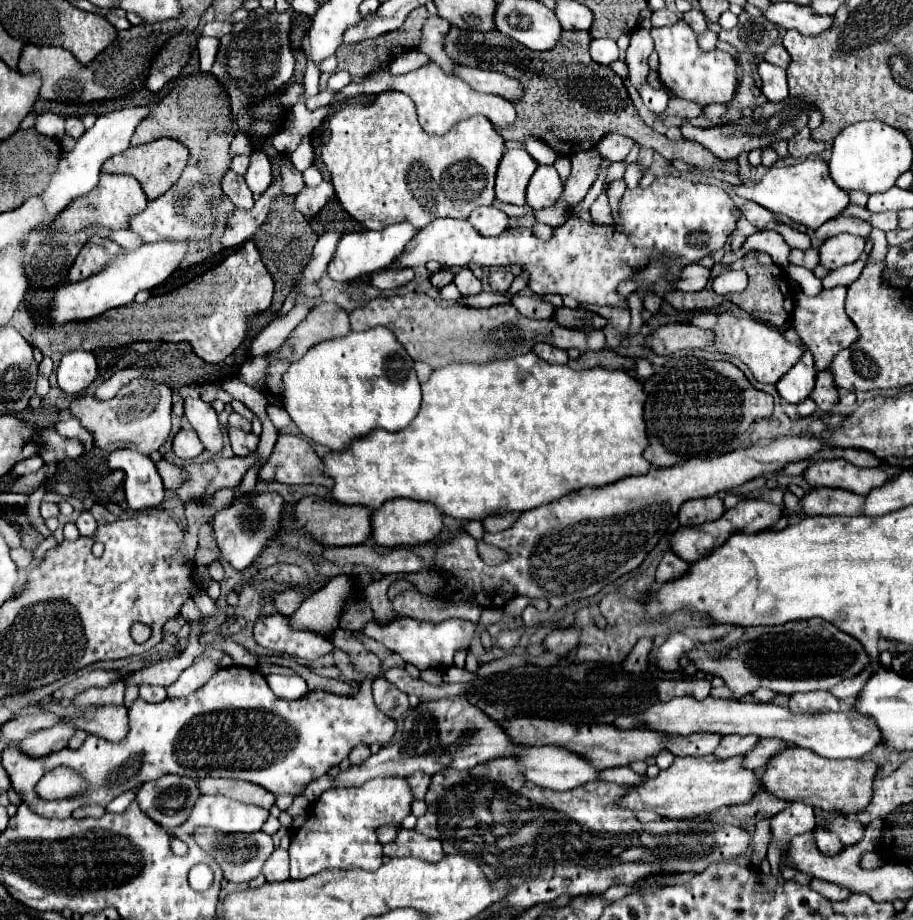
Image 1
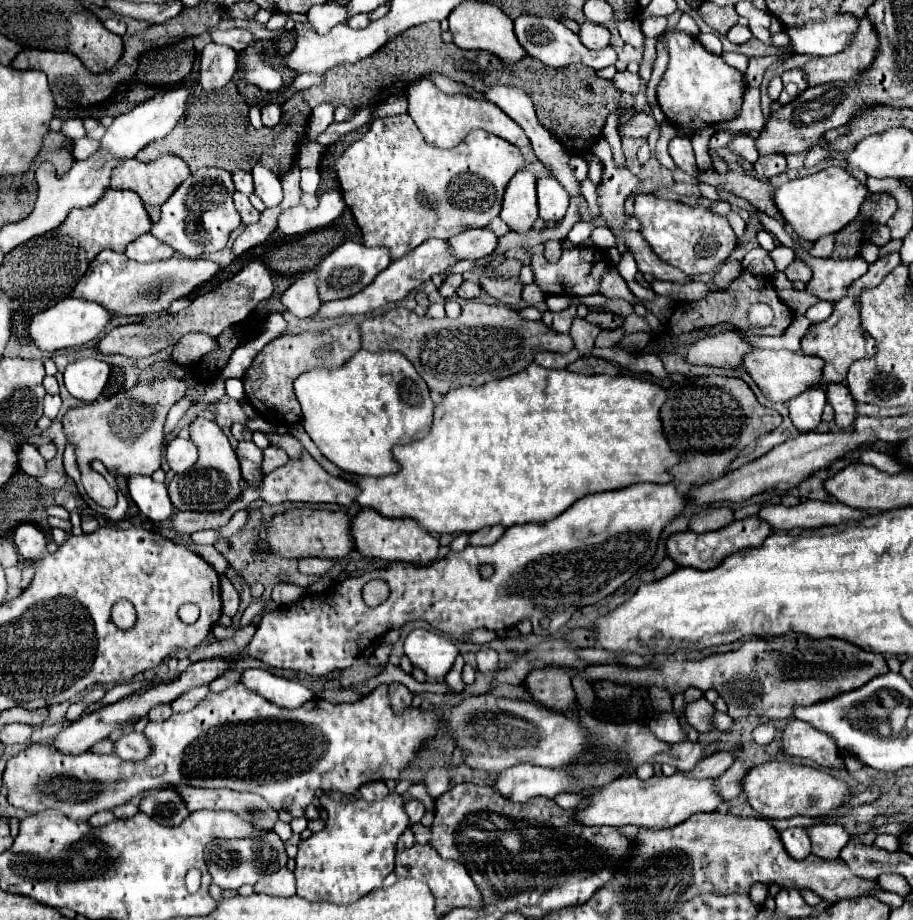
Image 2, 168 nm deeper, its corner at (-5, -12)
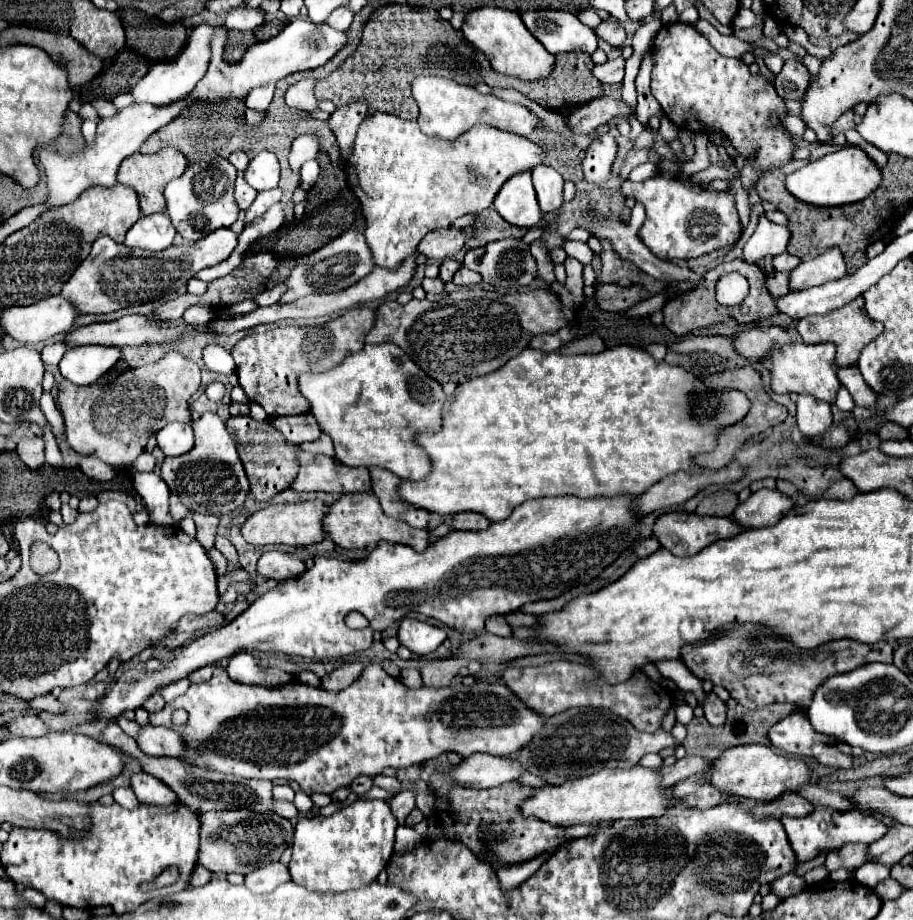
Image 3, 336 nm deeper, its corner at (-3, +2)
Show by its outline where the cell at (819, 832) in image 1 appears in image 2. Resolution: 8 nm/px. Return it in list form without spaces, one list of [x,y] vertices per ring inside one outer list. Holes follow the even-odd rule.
[[[815,824],[807,830],[813,844],[813,854],[825,860],[837,858],[841,848],[849,842],[849,834],[841,824]]]

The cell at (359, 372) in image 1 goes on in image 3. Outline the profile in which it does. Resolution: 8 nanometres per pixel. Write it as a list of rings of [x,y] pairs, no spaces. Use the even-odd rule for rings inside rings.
[[[365,344],[363,350],[347,356],[339,366],[335,366],[335,368],[331,368],[327,372],[303,374],[299,378],[299,390],[311,402],[311,412],[315,414],[321,430],[331,436],[331,440],[335,444],[335,458],[341,464],[345,464],[345,466],[365,466],[365,468],[379,466],[379,468],[385,468],[385,470],[389,470],[389,472],[393,472],[393,474],[397,474],[399,478],[405,478],[405,480],[423,480],[423,478],[427,478],[427,474],[431,474],[431,460],[427,458],[427,452],[419,444],[415,444],[415,434],[419,434],[419,432],[439,432],[439,426],[443,422],[441,410],[443,410],[443,404],[445,404],[447,396],[445,396],[441,384],[435,382],[433,378],[429,378],[399,346],[395,346],[395,344]]]

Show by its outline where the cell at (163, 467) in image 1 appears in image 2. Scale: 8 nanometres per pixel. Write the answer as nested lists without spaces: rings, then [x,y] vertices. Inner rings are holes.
[[[197,416],[195,422],[191,424],[191,440],[195,440],[195,446],[199,448],[199,460],[185,474],[173,476],[171,484],[167,486],[169,498],[175,510],[199,510],[199,512],[223,510],[241,494],[241,470],[237,456],[229,446],[229,440],[223,434],[223,430],[215,422],[205,420],[201,416]]]

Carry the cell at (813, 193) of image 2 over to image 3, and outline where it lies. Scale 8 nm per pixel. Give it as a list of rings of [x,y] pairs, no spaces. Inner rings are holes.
[[[843,146],[841,150],[825,154],[823,158],[809,162],[801,170],[789,174],[785,180],[785,186],[795,198],[803,202],[809,202],[815,206],[843,206],[843,204],[851,204],[867,198],[873,190],[879,188],[881,178],[883,176],[879,166],[861,148]]]

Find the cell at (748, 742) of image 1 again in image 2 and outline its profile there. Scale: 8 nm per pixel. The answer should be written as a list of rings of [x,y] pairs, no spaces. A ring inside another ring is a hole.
[[[721,750],[721,752],[711,754],[709,758],[701,760],[701,762],[691,770],[691,776],[695,776],[695,778],[717,778],[717,776],[721,776],[733,762],[735,762],[733,754],[731,754],[729,750]]]

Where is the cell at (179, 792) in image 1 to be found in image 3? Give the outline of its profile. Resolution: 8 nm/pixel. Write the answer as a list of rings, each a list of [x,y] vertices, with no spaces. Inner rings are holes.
[[[135,772],[131,774],[131,788],[137,794],[141,804],[155,804],[155,806],[167,806],[177,802],[177,794],[165,786],[161,780],[147,772]]]

